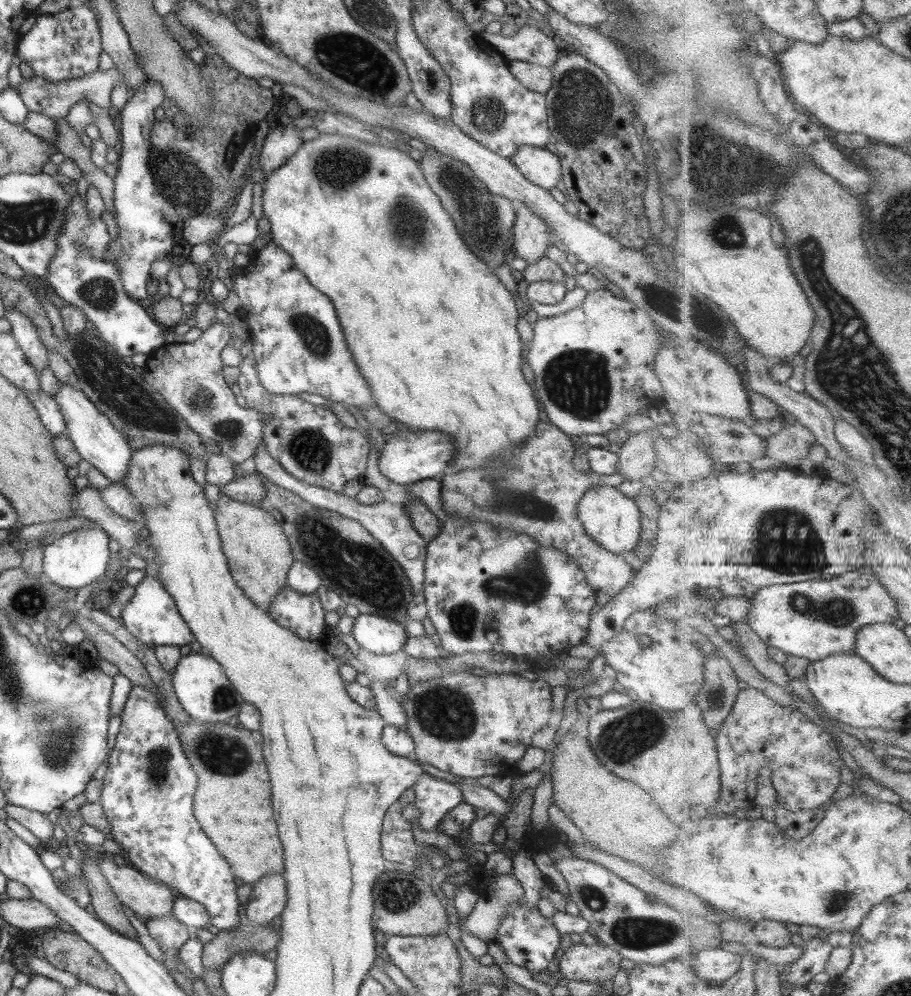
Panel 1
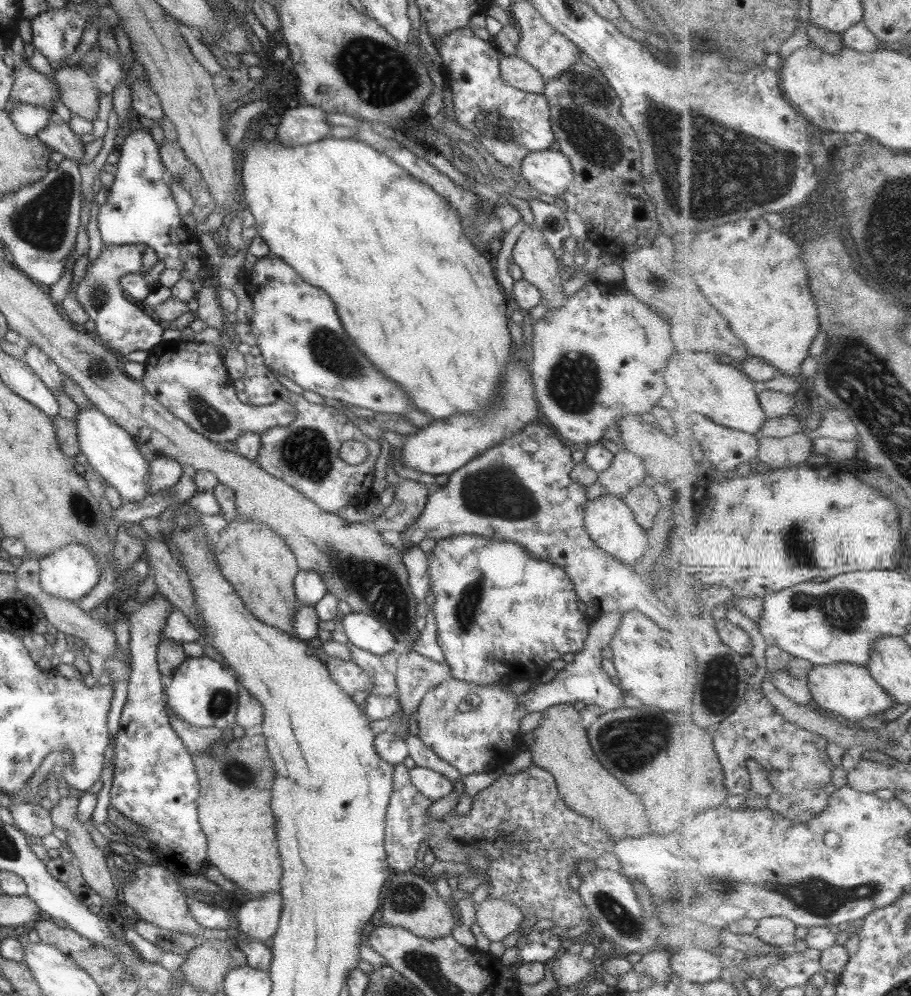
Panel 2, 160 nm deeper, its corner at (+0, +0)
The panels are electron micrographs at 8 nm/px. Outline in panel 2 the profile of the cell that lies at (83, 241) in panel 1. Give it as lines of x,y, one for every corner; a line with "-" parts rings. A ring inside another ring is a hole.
145,244
102,246
93,264
85,266
83,278
78,282
71,281
69,285
67,295
73,295
88,314
88,318
93,320
98,340
121,355
126,356
135,350
147,352
162,341
161,333
165,328
162,323
156,323
137,306
127,301
118,283
121,277
131,273
147,273
156,261
155,252

